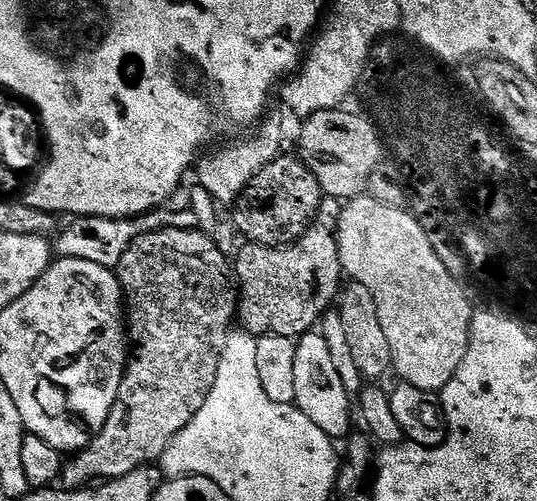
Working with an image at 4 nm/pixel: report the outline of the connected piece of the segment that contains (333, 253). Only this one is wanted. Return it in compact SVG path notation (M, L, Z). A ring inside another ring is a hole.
M325 196L314 224L292 245L270 246L253 241L244 246L234 263L240 281L240 317L254 335L269 333L299 338L311 332L329 309L338 293L342 267L338 243L332 227L342 213L343 204Z

